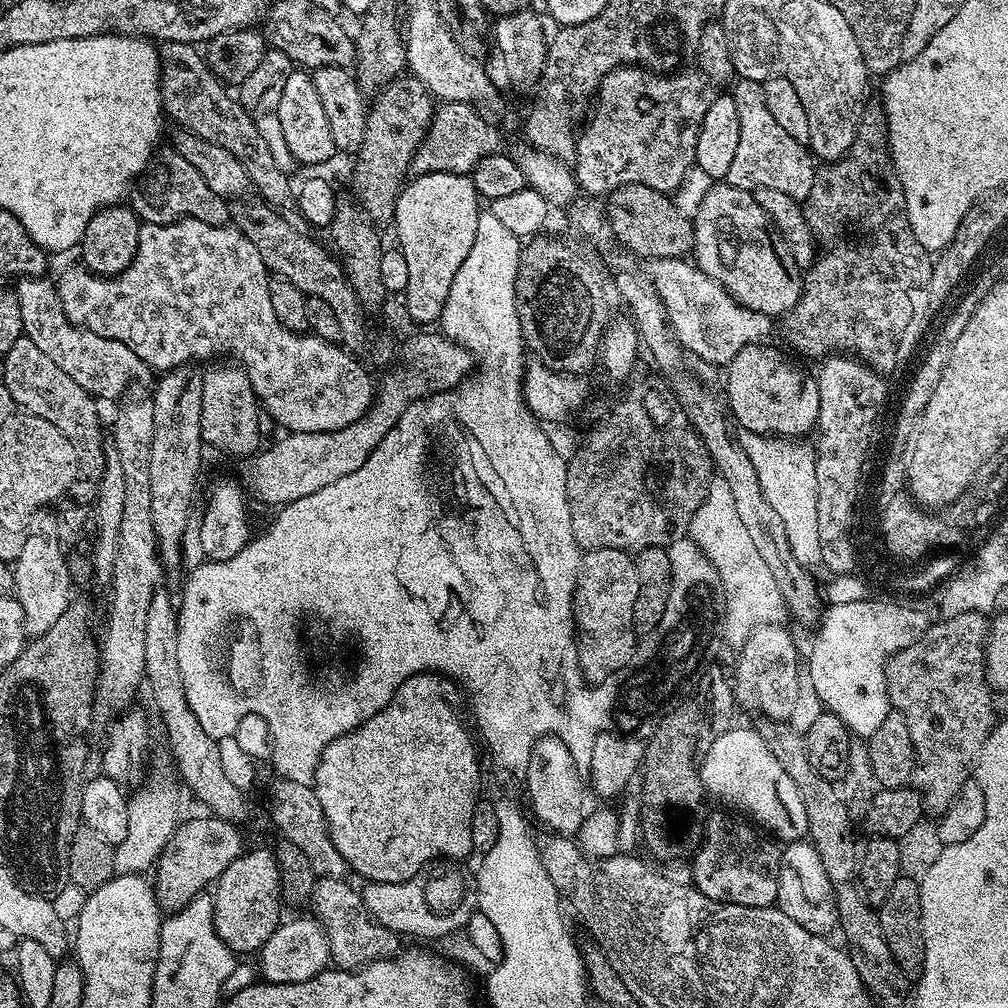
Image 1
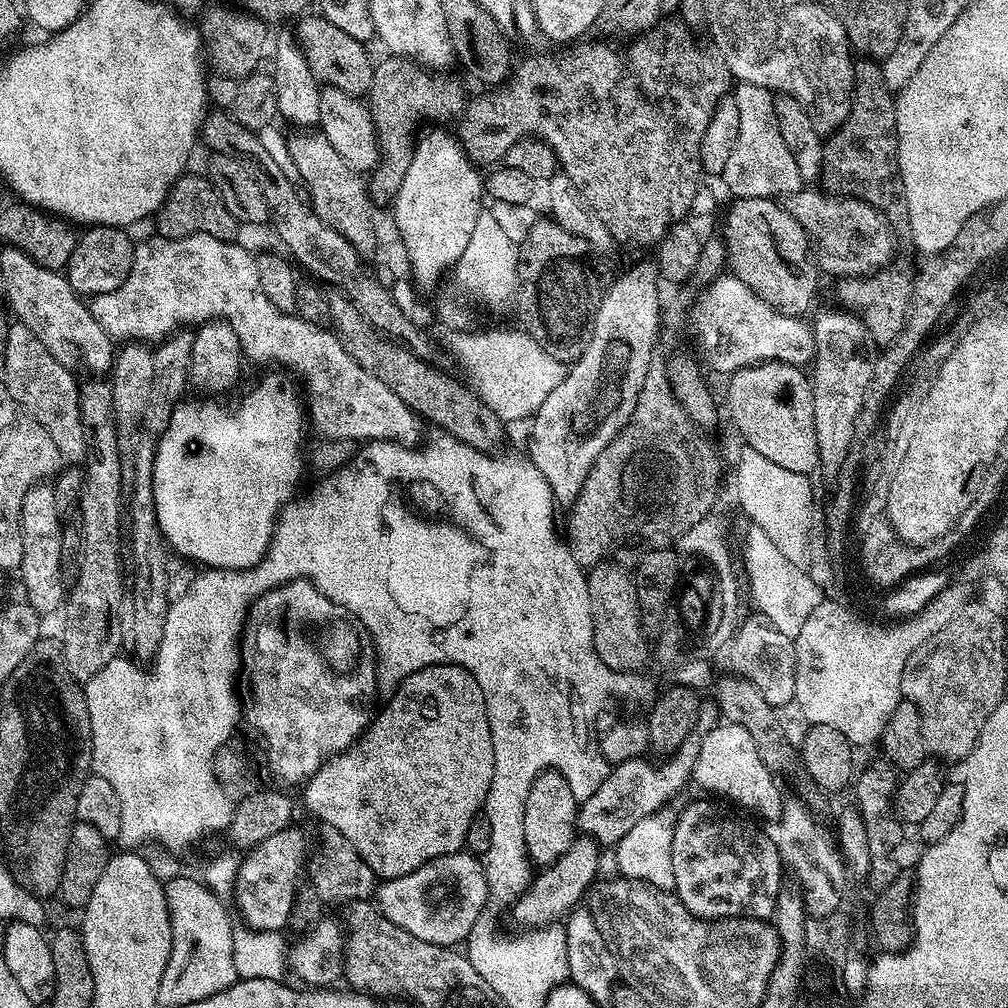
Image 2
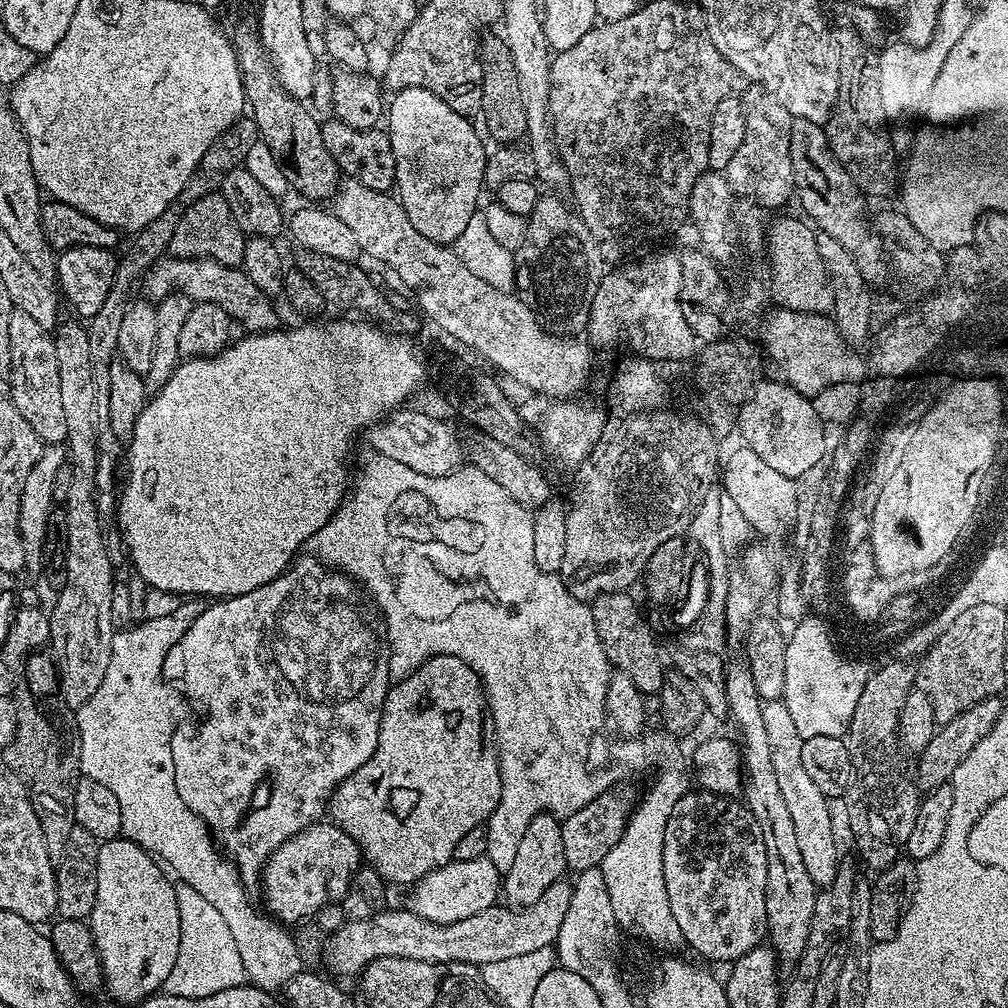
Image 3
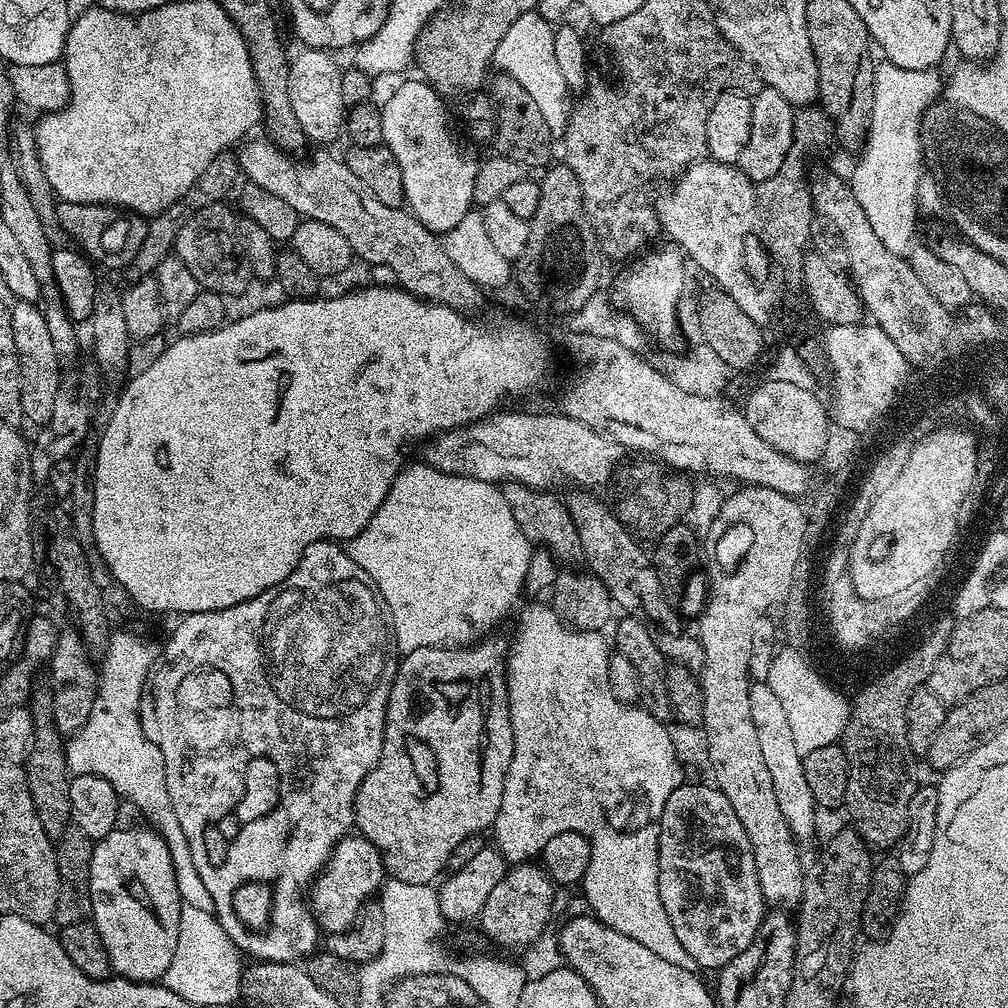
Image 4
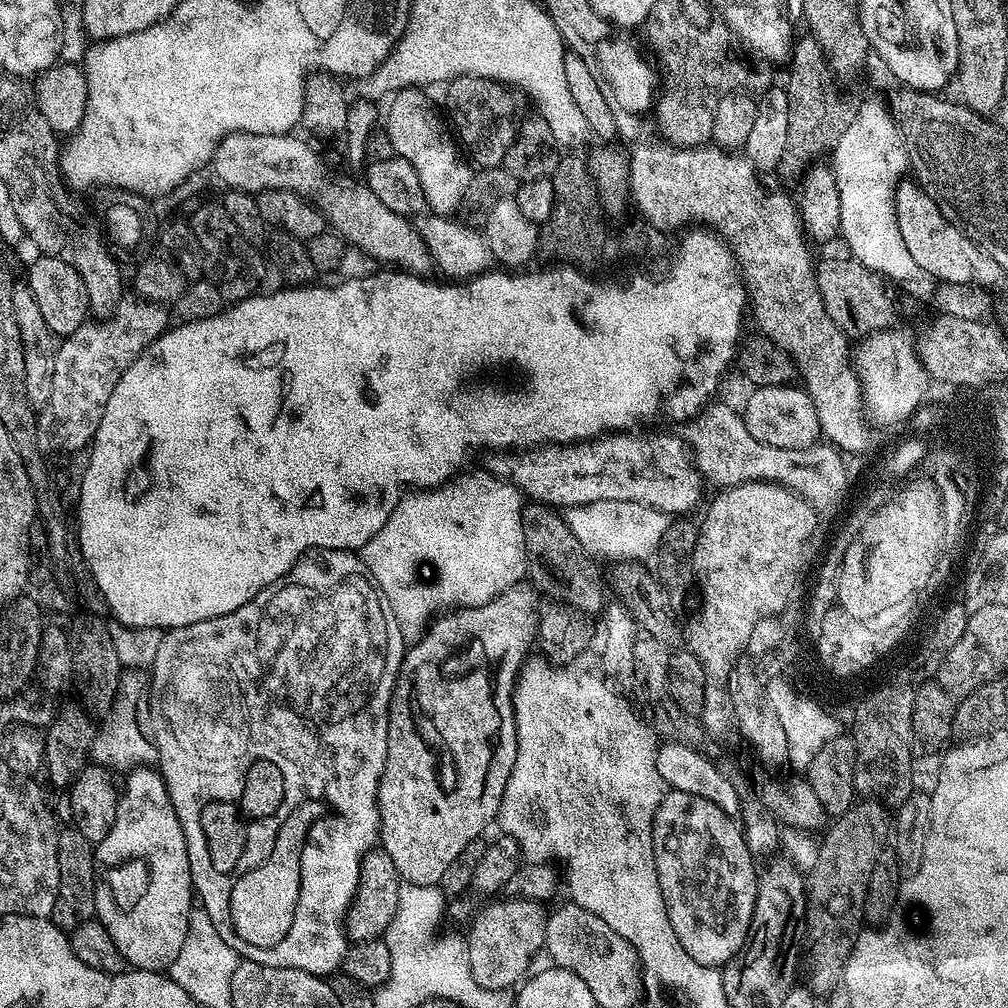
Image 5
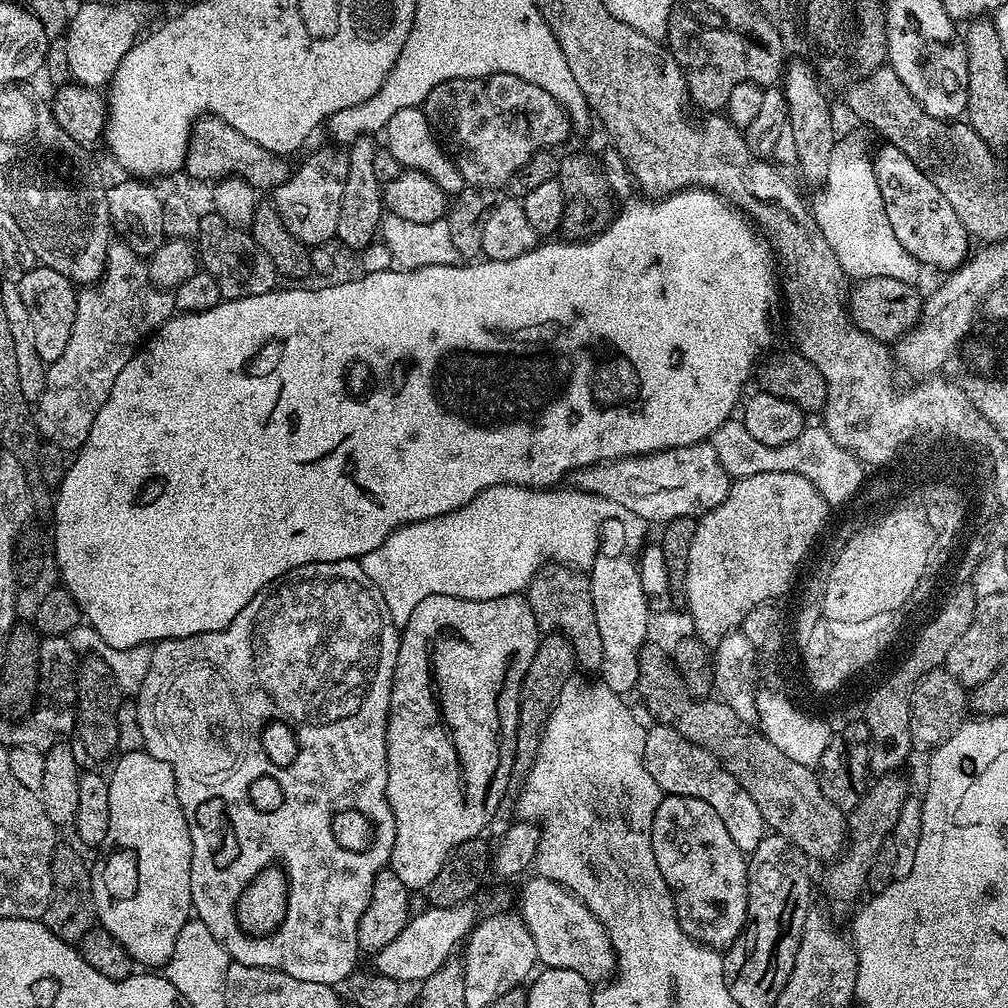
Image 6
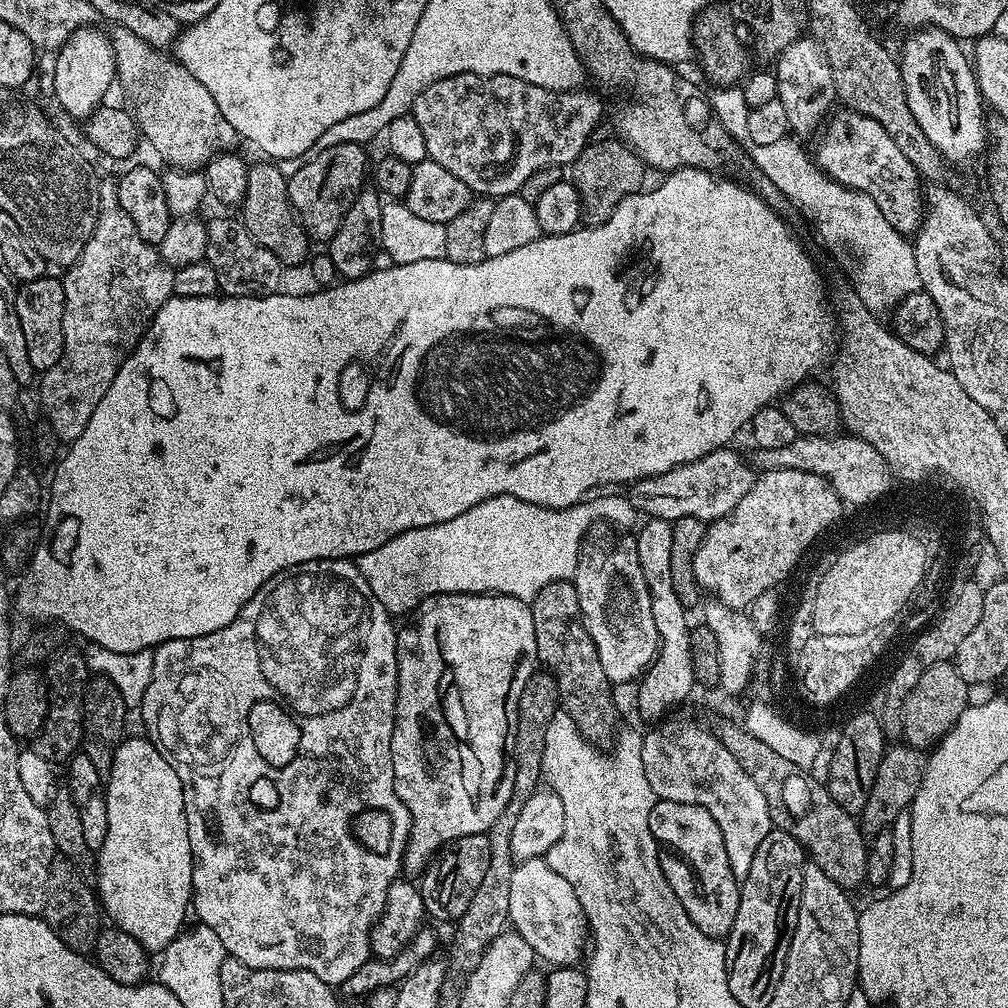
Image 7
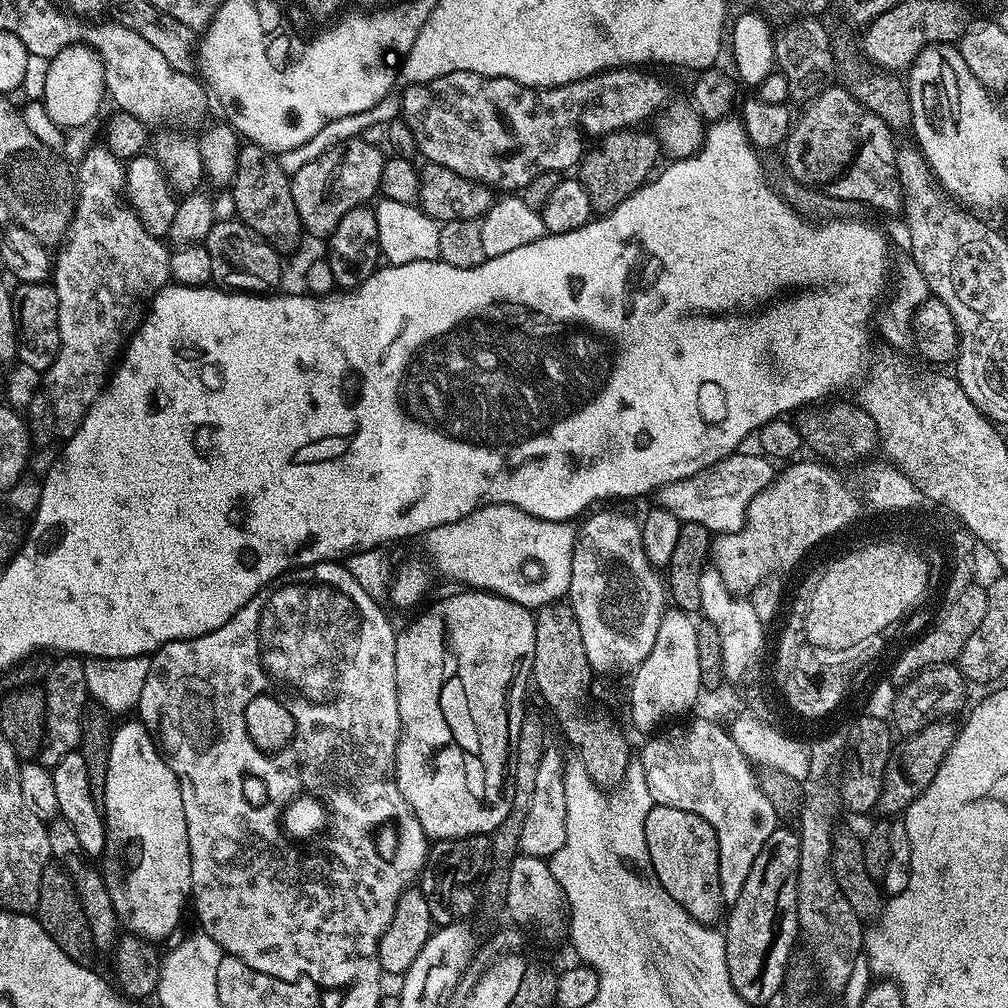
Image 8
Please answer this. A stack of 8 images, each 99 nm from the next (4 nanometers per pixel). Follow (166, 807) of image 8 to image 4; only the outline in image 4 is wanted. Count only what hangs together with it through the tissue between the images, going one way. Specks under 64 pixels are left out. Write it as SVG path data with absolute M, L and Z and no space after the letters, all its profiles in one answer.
M117 826L110 834L93 843L90 858L90 898L92 899L90 919L96 925L98 934L106 946L106 954L110 954L112 971L117 977L156 982L166 974L174 958L174 950L178 946L182 901L174 862L170 858L170 850L166 842L157 834L155 828L143 827Z

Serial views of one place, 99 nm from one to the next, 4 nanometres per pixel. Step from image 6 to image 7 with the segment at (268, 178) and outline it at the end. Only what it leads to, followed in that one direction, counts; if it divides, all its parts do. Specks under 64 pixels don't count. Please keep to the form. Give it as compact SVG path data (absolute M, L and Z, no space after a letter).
M115 27L110 39L115 52L117 83L138 96L135 117L139 133L172 163L169 165L178 170L197 171L216 155L237 147L238 133L202 82L198 82L177 61L164 58L161 51L133 31Z

